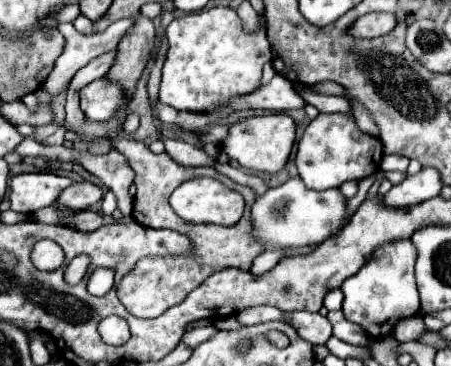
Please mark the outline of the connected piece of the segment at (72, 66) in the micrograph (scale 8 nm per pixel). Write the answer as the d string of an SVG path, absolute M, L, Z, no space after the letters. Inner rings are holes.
M119 19L119 21L115 21L113 25L109 25L103 33L95 33L95 35L89 35L89 37L79 35L79 33L75 31L72 23L59 24L57 28L64 36L65 41L67 41L67 47L63 49L63 53L61 53L59 59L55 61L55 67L53 67L51 75L45 79L43 89L45 89L51 97L55 97L57 93L61 93L61 91L69 85L71 77L73 77L83 65L87 65L91 59L95 59L95 57L99 57L99 55L103 55L103 53L109 53L109 51L117 49L121 37L123 37L125 33L129 33L129 29L131 29L133 23L135 23L135 19Z

